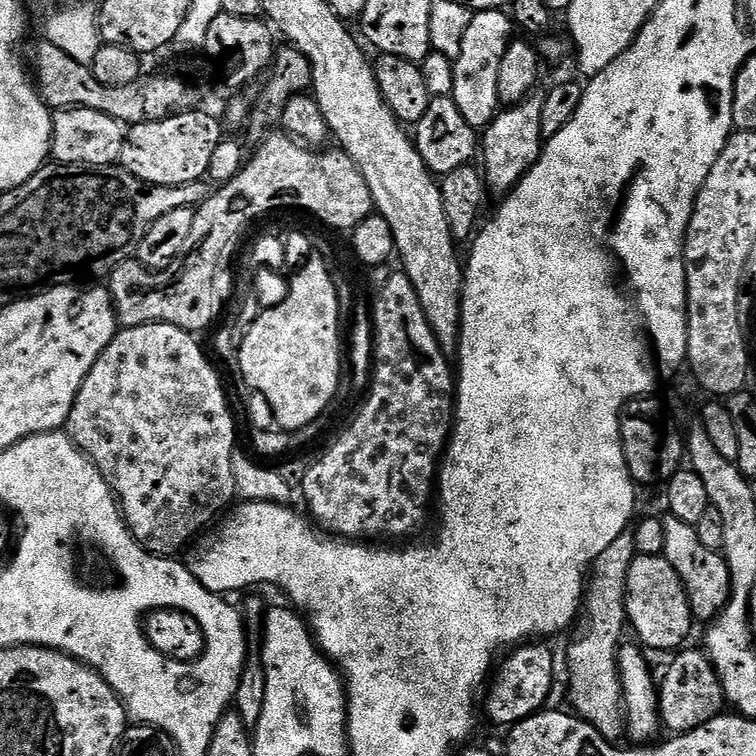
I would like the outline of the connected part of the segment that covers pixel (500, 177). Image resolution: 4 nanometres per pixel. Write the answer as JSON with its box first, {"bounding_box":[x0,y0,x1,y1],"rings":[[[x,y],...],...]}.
{"bounding_box":[482,94,545,194],"rings":[[[533,94],[528,99],[523,100],[521,104],[513,104],[505,107],[503,110],[497,111],[496,117],[493,118],[491,124],[483,129],[482,160],[484,156],[484,164],[482,163],[482,171],[484,174],[484,183],[489,193],[500,192],[499,194],[507,194],[511,192],[516,187],[517,182],[535,166],[536,159],[542,151],[542,141],[545,139],[542,134],[543,105],[543,95]]]}

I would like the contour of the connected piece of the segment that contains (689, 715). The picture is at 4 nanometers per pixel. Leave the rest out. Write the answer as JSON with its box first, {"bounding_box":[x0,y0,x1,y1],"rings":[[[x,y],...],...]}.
{"bounding_box":[658,646,726,734],"rings":[[[688,646],[677,651],[671,657],[672,665],[664,672],[664,680],[662,676],[658,684],[660,718],[663,727],[669,728],[669,733],[672,734],[698,730],[698,726],[706,726],[726,708],[722,682],[712,665],[712,659],[708,657],[707,652],[696,648]]]}

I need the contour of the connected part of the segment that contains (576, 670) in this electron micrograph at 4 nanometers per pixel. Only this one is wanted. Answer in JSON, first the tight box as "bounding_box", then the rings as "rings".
{"bounding_box":[568,531,638,742],"rings":[[[631,531],[623,532],[618,538],[614,538],[614,542],[610,542],[610,546],[606,546],[606,550],[602,550],[602,554],[598,554],[598,558],[592,564],[590,569],[590,579],[586,584],[586,599],[583,601],[582,608],[586,613],[588,611],[588,625],[584,628],[584,633],[577,638],[572,644],[572,649],[568,652],[568,688],[572,691],[572,704],[575,715],[584,719],[587,724],[592,724],[605,736],[607,740],[616,742],[619,741],[619,736],[622,737],[626,732],[626,716],[622,711],[622,685],[620,682],[620,649],[622,647],[622,641],[625,639],[624,628],[626,632],[626,617],[624,615],[624,595],[626,594],[626,582],[628,581],[628,575],[630,574],[630,566],[636,561],[638,553],[636,551],[636,537]]]}

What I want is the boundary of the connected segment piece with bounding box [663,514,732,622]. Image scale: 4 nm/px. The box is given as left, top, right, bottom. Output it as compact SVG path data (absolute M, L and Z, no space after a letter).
M671 514L665 515L663 521L666 530L663 555L670 562L670 566L678 570L678 578L682 578L693 617L697 621L711 622L724 611L732 596L732 579L728 564L720 552L706 550L706 546L702 546L702 538L698 538L693 525L678 522L678 518L674 518Z

